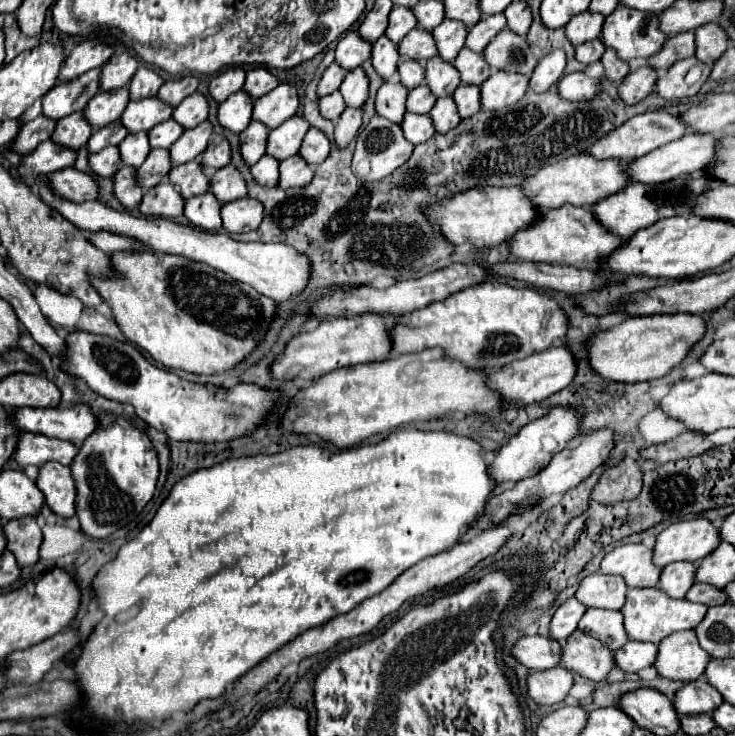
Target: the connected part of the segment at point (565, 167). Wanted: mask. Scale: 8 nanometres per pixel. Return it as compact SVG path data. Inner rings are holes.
M577 154L577 156L571 156L557 164L545 166L535 176L525 178L525 182L521 184L521 190L533 202L533 206L539 210L549 210L549 208L557 208L557 206L565 206L565 204L593 206L601 198L607 198L607 196L619 192L627 184L621 164L627 164L627 162L597 160L589 154Z

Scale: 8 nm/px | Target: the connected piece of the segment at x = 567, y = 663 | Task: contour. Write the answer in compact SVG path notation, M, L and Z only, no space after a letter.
M575 630L567 638L563 646L561 666L595 682L607 680L609 672L615 668L613 652L603 642L597 642L597 638L589 638L589 634L581 630Z

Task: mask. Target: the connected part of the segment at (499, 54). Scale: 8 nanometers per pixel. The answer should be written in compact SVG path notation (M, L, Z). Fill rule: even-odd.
M509 28L501 30L501 34L497 34L497 38L489 42L489 46L483 50L483 56L491 68L521 72L527 76L533 74L539 62L525 38L513 34Z

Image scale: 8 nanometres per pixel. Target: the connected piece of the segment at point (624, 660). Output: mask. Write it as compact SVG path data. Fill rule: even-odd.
M629 640L615 652L615 664L625 672L639 672L647 666L653 666L653 658L657 658L657 644L651 642Z

